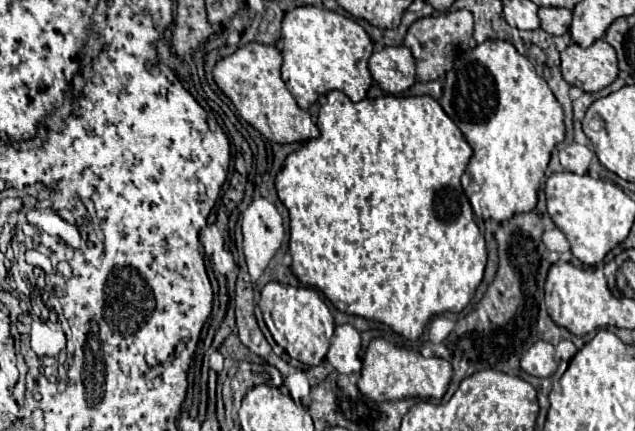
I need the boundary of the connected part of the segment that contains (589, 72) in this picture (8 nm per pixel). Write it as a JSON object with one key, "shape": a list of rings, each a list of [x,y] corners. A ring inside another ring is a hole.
{"shape":[[[604,39],[590,47],[568,45],[562,51],[562,77],[566,83],[580,87],[586,93],[596,93],[608,87],[618,77],[618,57],[614,47]]]}

